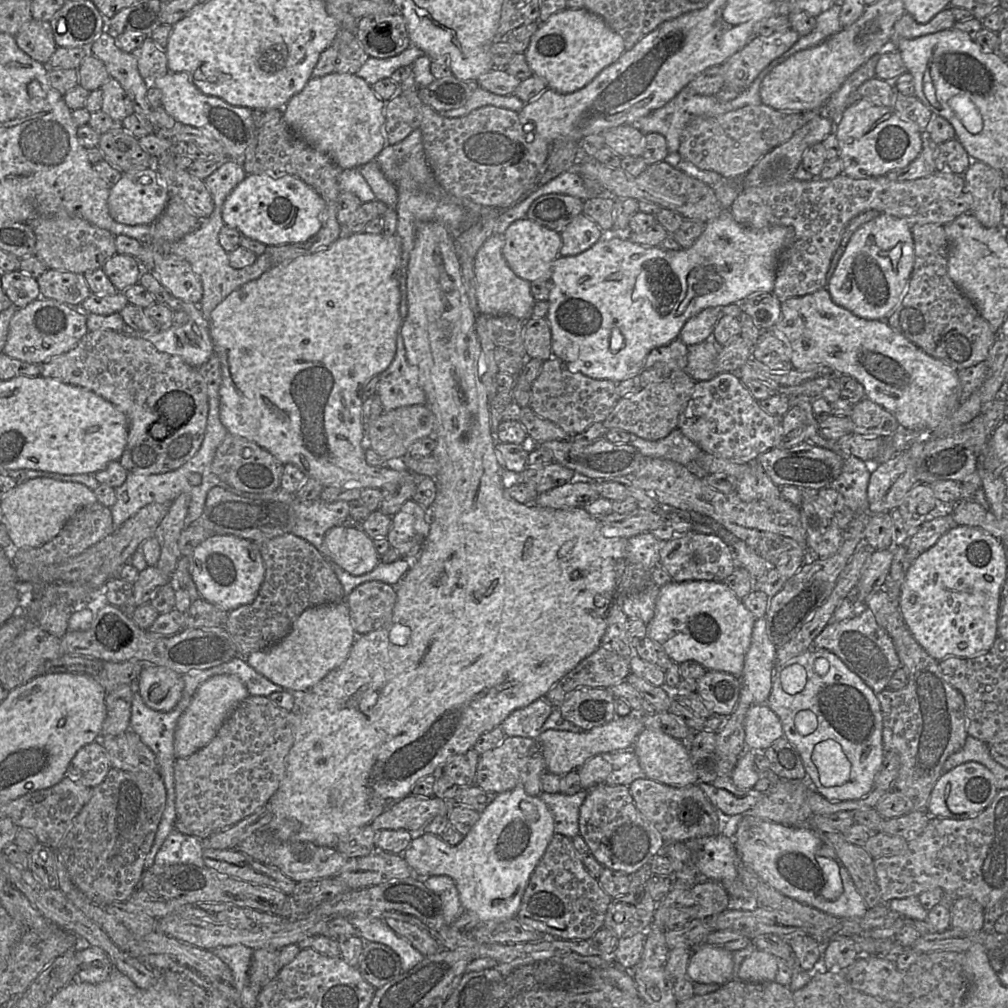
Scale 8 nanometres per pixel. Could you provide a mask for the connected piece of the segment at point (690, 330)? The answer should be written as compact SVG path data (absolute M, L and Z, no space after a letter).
M720 307L706 308L688 319L682 327L678 338L686 346L700 344L709 339L717 321L721 317L720 309Z

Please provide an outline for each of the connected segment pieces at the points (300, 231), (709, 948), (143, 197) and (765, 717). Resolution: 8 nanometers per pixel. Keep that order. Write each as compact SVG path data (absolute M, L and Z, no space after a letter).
M249 174L229 193L222 206L222 220L248 238L265 245L300 243L322 226L325 202L308 184L292 175Z
M710 944L693 950L687 967L687 978L698 983L724 985L734 979L732 952Z
M154 168L123 173L118 182L110 188L108 211L110 216L119 223L151 225L162 214L169 196L166 185Z
M753 704L744 719L745 745L748 749L763 752L781 738L783 728L779 717L765 704Z

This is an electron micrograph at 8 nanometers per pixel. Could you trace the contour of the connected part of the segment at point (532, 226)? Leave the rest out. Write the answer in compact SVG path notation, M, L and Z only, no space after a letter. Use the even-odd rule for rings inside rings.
M528 218L514 221L504 233L502 254L512 271L520 278L533 282L550 280L554 260L562 246L561 234Z

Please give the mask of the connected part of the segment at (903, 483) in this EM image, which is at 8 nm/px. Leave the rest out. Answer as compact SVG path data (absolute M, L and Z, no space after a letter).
M909 449L881 463L872 472L867 488L869 514L890 513L918 483Z

